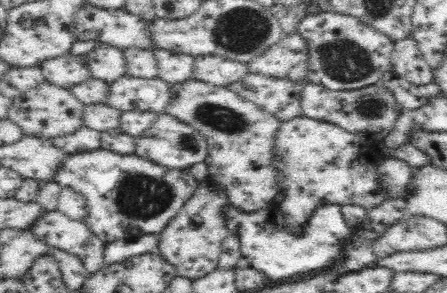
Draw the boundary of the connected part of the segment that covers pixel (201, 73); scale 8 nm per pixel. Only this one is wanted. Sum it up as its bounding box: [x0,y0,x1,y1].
[192,55,250,86]

